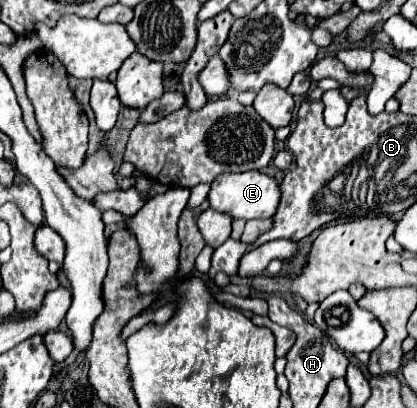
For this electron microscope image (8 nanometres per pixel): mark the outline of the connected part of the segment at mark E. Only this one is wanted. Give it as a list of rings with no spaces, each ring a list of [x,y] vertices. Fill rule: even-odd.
[[[243,171],[243,173],[227,173],[227,175],[219,175],[219,179],[215,179],[211,183],[211,191],[209,191],[209,203],[211,209],[221,211],[231,215],[233,219],[269,219],[277,213],[281,201],[281,189],[275,177],[269,177],[261,171]]]

